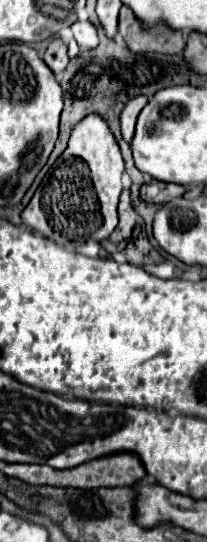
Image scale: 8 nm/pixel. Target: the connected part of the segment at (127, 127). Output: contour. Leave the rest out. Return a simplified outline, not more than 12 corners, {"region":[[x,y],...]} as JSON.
{"region":[[137,96],[121,112],[121,134],[131,144],[135,122],[147,98]]}

